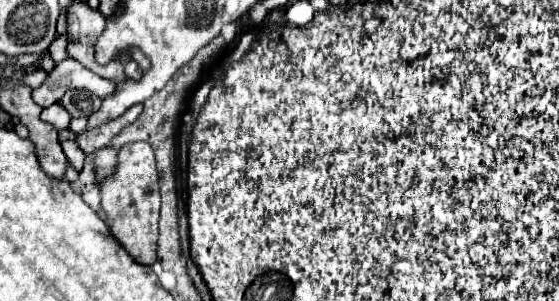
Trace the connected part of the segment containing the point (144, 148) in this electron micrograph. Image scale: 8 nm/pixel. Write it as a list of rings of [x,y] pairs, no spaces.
[[[127,143],[119,149],[119,165],[111,179],[103,179],[101,209],[107,217],[113,237],[135,257],[137,263],[153,265],[157,261],[157,221],[159,221],[159,183],[155,155],[149,143]]]

